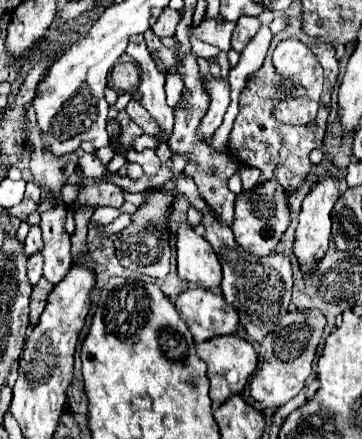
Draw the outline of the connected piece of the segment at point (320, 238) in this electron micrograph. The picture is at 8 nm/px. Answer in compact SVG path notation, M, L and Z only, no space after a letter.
M326 173L324 179L316 181L316 185L312 187L312 191L306 195L304 203L302 203L302 211L300 211L300 223L296 229L296 243L294 243L294 253L300 261L300 265L304 265L304 271L314 269L314 265L318 263L318 259L326 253L328 245L330 245L330 233L332 233L332 221L330 221L330 213L334 203L340 197L340 183Z

